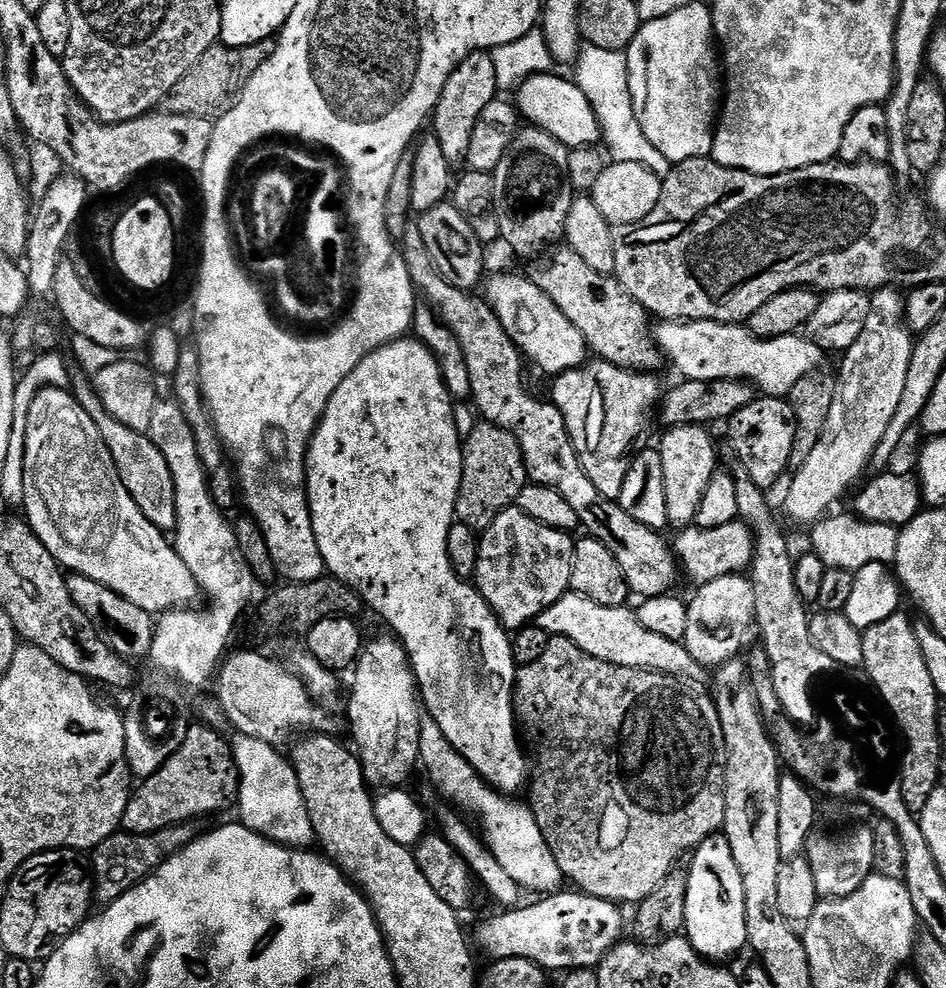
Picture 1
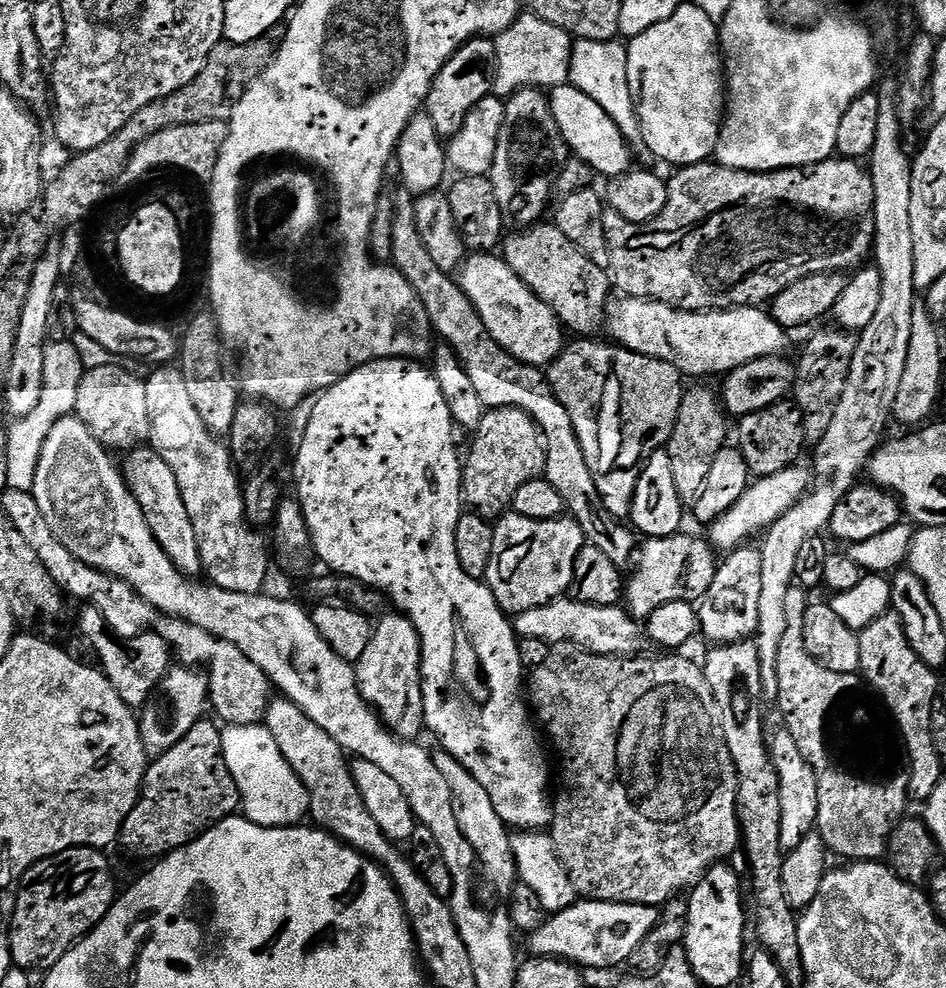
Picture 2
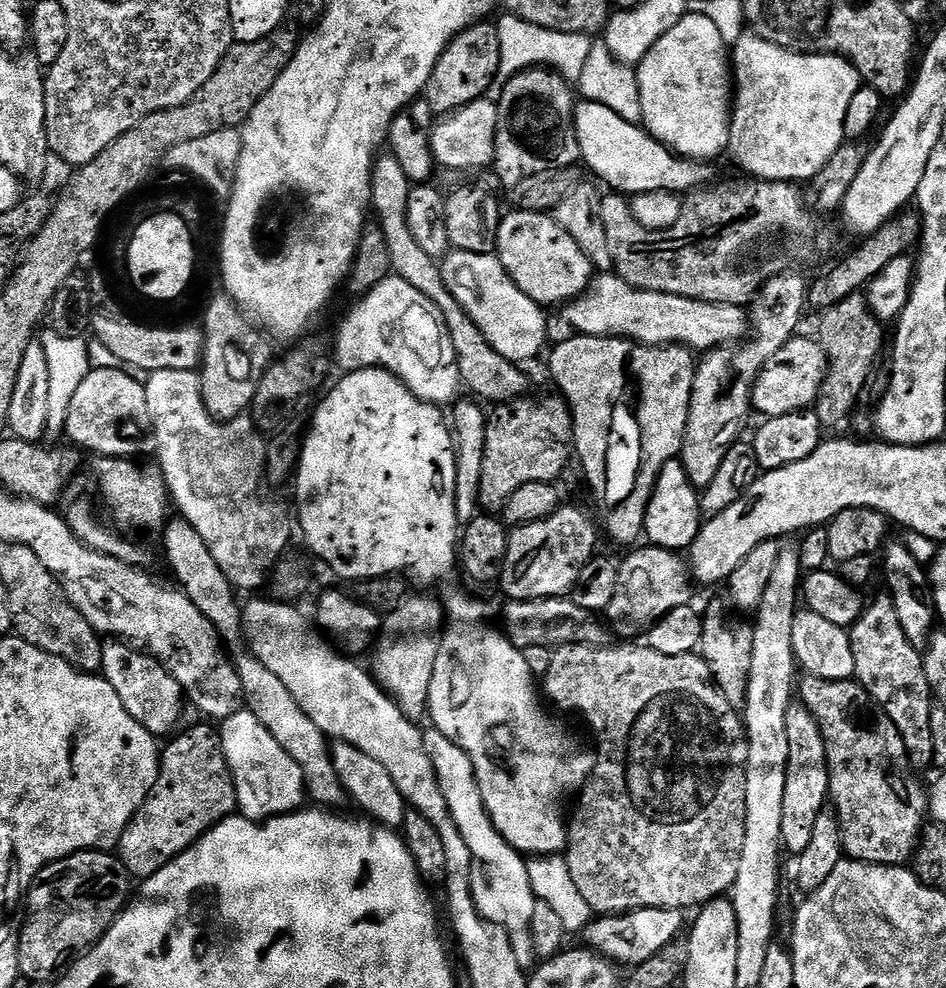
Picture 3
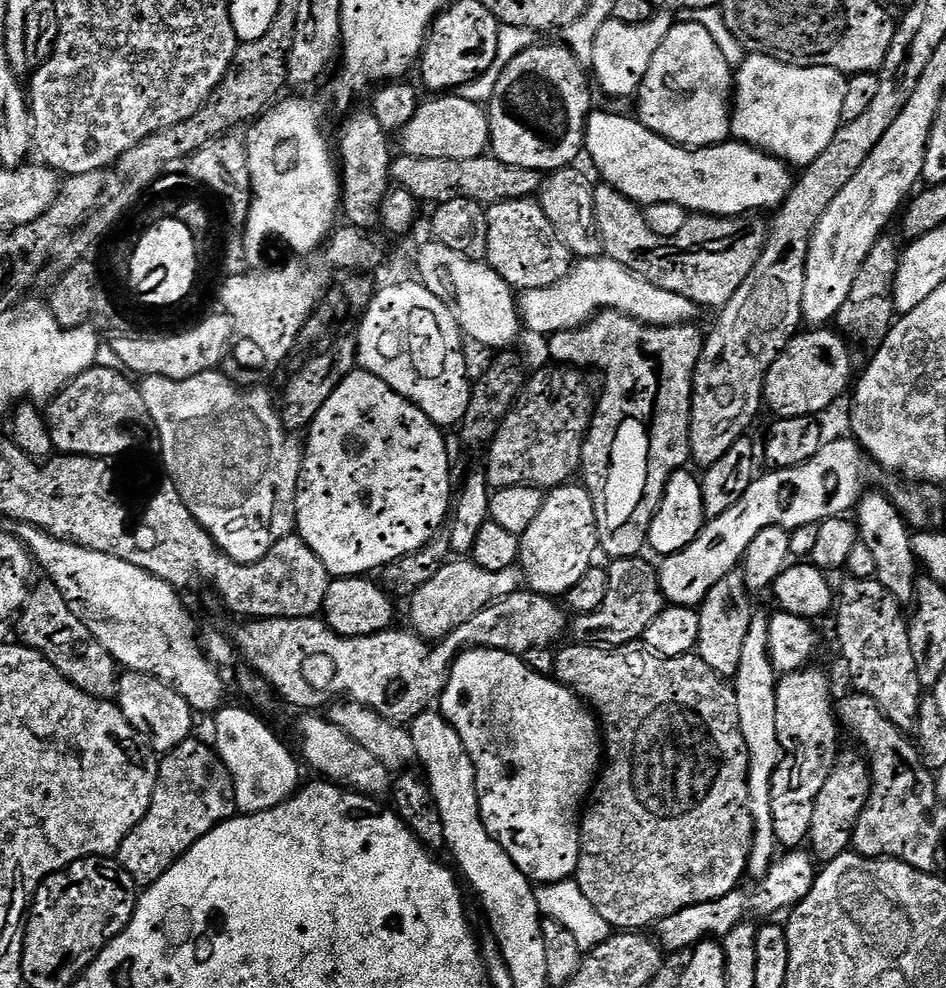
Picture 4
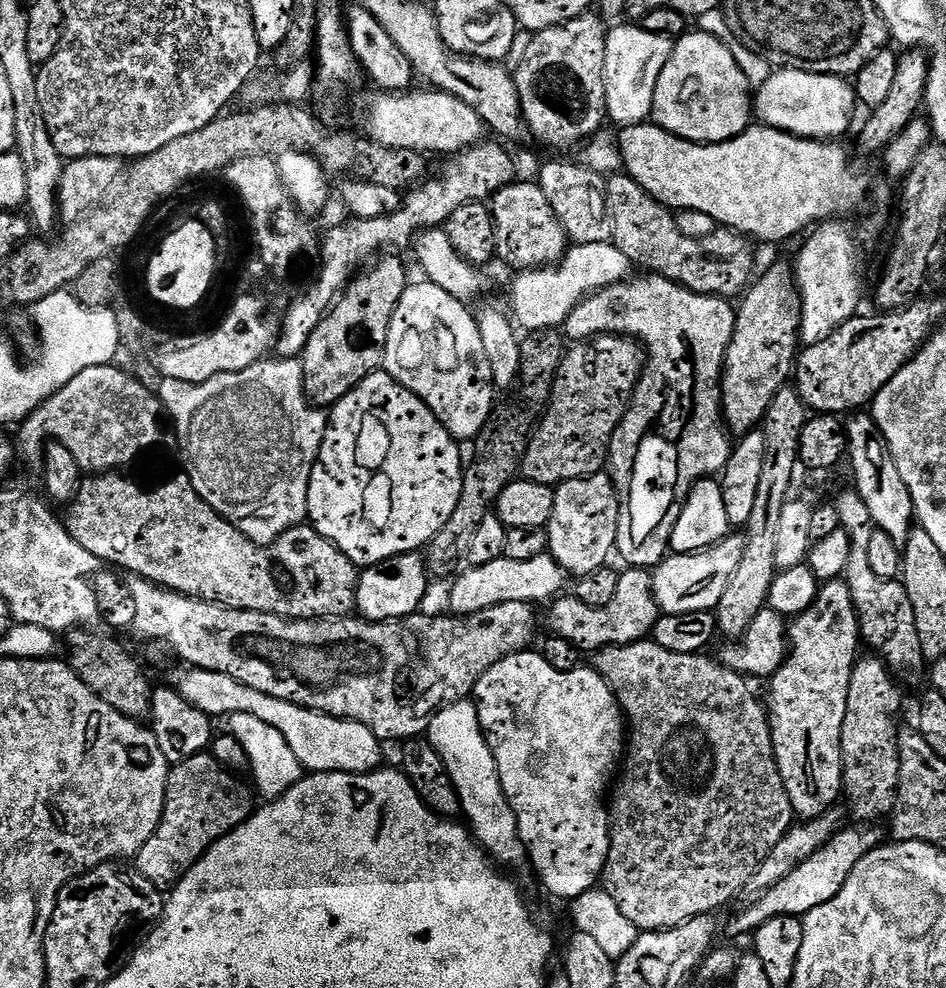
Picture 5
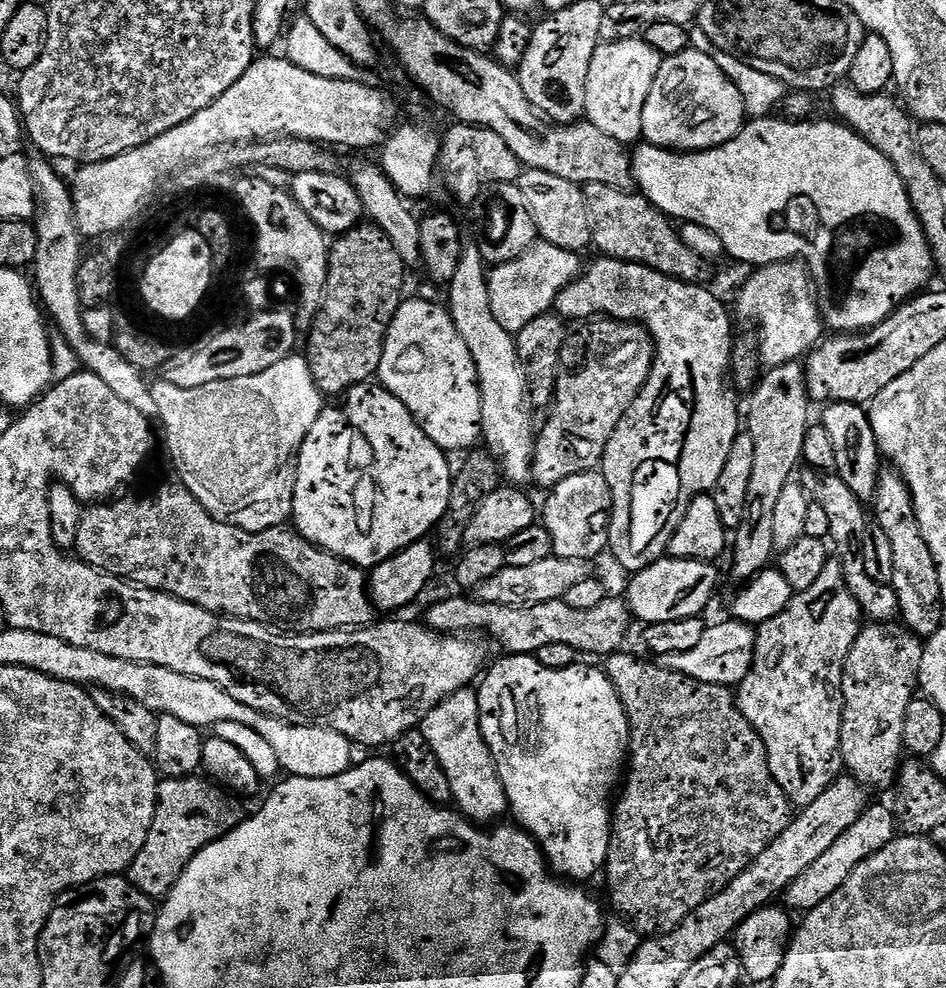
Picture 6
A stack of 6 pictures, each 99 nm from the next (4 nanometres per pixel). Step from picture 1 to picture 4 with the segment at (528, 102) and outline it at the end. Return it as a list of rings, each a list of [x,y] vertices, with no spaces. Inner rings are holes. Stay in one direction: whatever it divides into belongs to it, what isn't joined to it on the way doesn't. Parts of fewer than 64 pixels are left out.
[[[596,110],[589,115],[588,128],[584,132],[584,147],[586,156],[596,163],[597,170],[604,175],[601,176],[603,183],[617,188],[623,196],[629,196],[641,206],[670,202],[688,209],[692,214],[748,216],[760,214],[763,208],[779,208],[794,183],[793,173],[788,173],[791,172],[789,165],[749,144],[725,142],[710,148],[685,148],[660,132],[647,128],[639,119],[615,116],[612,112]]]

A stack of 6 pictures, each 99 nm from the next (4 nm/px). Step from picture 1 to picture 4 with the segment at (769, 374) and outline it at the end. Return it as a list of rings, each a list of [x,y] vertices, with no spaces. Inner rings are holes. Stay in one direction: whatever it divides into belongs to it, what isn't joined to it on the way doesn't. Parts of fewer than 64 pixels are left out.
[[[601,255],[592,259],[577,259],[571,270],[554,286],[542,290],[520,292],[518,296],[519,317],[523,327],[537,332],[541,338],[553,336],[555,332],[565,332],[580,328],[598,312],[605,310],[620,312],[623,316],[640,320],[654,327],[673,327],[676,324],[692,324],[695,316],[702,312],[700,305],[682,294],[662,290],[649,280],[643,280],[633,269],[622,262],[609,260]]]

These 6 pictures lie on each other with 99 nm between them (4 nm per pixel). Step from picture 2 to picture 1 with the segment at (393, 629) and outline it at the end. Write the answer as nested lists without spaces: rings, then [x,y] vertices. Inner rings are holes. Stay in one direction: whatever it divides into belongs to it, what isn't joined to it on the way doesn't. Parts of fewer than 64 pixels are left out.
[[[380,636],[363,645],[360,659],[350,672],[352,693],[348,696],[351,743],[364,768],[364,779],[376,790],[407,785],[408,775],[420,759],[422,701],[416,676],[412,673],[412,664],[403,643],[388,636]]]

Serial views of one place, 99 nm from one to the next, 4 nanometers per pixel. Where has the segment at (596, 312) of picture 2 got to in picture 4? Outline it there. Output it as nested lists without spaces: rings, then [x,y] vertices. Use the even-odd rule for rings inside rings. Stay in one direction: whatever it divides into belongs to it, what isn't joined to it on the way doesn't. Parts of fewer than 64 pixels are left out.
[[[535,199],[502,201],[487,209],[489,248],[486,263],[503,278],[513,290],[529,292],[554,286],[566,278],[574,257],[555,232],[550,218]]]

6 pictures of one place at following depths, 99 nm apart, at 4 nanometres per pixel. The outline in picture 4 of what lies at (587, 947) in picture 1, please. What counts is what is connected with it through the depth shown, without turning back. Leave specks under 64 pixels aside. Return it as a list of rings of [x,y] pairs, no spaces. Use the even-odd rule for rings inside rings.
[[[785,851],[769,866],[767,874],[755,885],[756,889],[753,892],[737,890],[722,898],[702,902],[698,906],[686,906],[686,910],[678,914],[670,914],[670,918],[655,925],[655,939],[665,953],[680,954],[676,952],[682,951],[683,948],[691,950],[702,940],[723,938],[730,934],[730,930],[734,930],[734,926],[745,923],[749,919],[748,912],[753,912],[756,916],[772,916],[775,912],[782,911],[783,908],[785,910],[795,908],[797,904],[803,902],[806,894],[810,894],[817,875],[817,865],[807,851]]]

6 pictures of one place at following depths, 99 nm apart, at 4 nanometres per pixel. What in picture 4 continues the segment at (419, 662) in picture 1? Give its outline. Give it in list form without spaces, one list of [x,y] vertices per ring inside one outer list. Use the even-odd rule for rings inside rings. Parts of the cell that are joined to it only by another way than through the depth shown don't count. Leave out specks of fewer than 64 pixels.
[[[363,370],[349,374],[338,390],[326,398],[324,411],[312,419],[307,433],[308,452],[306,448],[296,487],[295,531],[329,577],[375,573],[384,565],[426,547],[445,527],[454,490],[452,494],[448,444],[438,429],[419,406],[411,404],[390,390],[386,382]],[[469,648],[468,651],[461,652],[452,663],[444,693],[440,695],[438,701],[439,713],[460,735],[465,750],[467,750],[469,758],[476,767],[476,789],[480,795],[481,818],[486,830],[492,835],[493,839],[501,844],[502,850],[506,850],[506,853],[517,864],[522,874],[527,876],[532,884],[536,886],[557,884],[575,877],[578,858],[580,857],[582,809],[589,799],[594,781],[602,768],[602,732],[598,727],[597,717],[591,707],[575,695],[571,688],[567,688],[566,685],[560,683],[551,675],[548,675],[548,677],[543,676],[543,674],[543,671],[534,669],[531,665],[525,663],[515,652],[503,652],[497,648]]]

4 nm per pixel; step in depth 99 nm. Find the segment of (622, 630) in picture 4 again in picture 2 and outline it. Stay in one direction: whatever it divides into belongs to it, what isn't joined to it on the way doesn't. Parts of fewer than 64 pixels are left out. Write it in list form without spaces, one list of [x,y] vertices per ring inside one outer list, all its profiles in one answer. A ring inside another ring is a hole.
[[[654,536],[639,545],[634,556],[636,569],[626,580],[622,597],[626,611],[638,622],[647,618],[666,602],[686,602],[695,605],[704,599],[706,590],[714,582],[718,567],[718,552],[707,539],[696,536]]]

